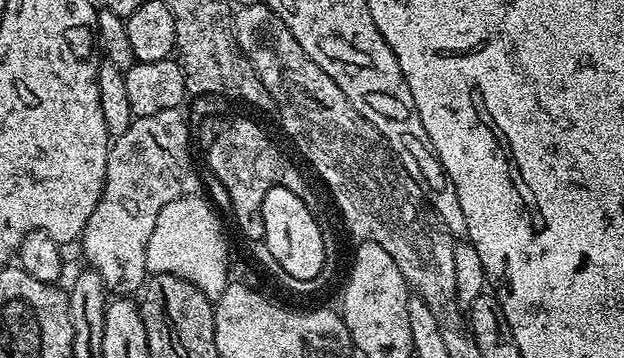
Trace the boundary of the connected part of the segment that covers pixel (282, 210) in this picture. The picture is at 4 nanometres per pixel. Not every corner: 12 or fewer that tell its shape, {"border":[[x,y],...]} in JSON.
{"border":[[298,193],[262,201],[263,246],[296,281],[317,279],[323,231]]}

